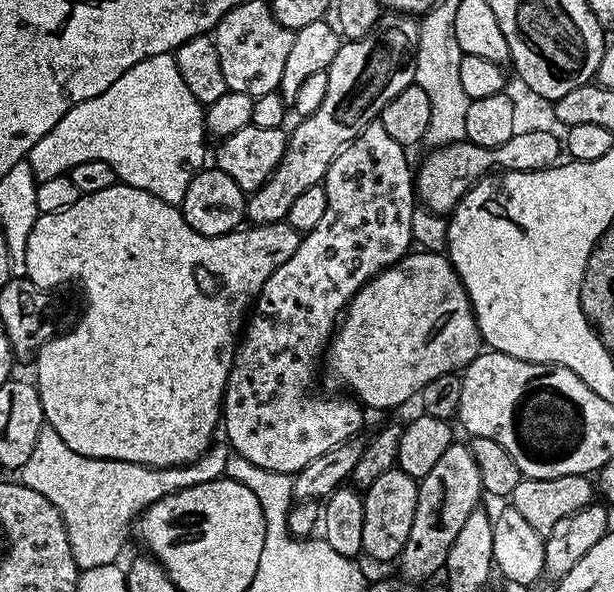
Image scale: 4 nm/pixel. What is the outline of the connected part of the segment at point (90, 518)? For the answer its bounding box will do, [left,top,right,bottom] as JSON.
[18,426,231,571]

